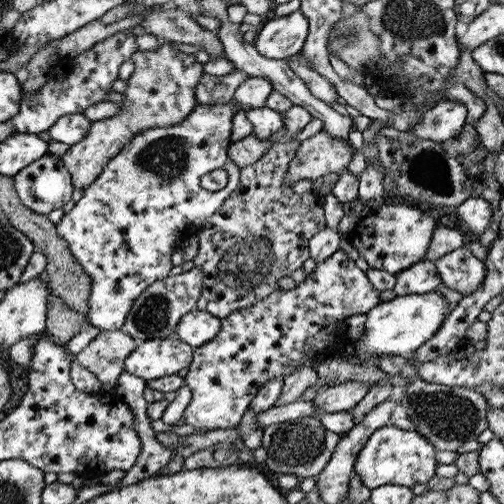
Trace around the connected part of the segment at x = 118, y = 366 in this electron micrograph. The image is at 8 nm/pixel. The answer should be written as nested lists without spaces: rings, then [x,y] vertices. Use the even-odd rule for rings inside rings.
[[[121,329],[107,330],[98,333],[86,348],[83,348],[74,358],[89,371],[92,371],[102,382],[102,391],[109,392],[117,386],[120,374],[125,371],[126,357],[137,347],[138,341]]]

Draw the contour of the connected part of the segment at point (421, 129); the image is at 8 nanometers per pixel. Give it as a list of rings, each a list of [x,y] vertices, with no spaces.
[[[440,99],[440,102],[432,108],[424,111],[422,122],[414,125],[412,133],[422,139],[446,144],[452,139],[458,139],[465,129],[468,110],[462,106],[462,102],[448,102],[448,99]]]

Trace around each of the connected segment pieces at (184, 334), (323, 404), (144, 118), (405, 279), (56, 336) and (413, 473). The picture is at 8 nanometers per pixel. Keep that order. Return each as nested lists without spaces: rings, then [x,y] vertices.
[[[197,308],[182,316],[175,328],[174,336],[193,348],[205,345],[218,334],[221,319]]]
[[[344,382],[328,387],[313,398],[322,413],[351,411],[369,392],[368,386],[360,382]]]
[[[163,41],[157,51],[136,50],[131,56],[135,71],[124,81],[127,89],[123,90],[124,100],[116,116],[98,120],[90,125],[86,137],[74,144],[61,158],[70,172],[73,188],[92,185],[108,164],[108,161],[134,136],[152,128],[168,128],[182,122],[194,107],[198,106],[195,99],[195,86],[203,77],[203,64],[196,60],[194,54],[187,54],[172,49],[170,42]]]
[[[422,260],[395,274],[393,291],[397,296],[426,294],[442,283],[437,266],[432,261]]]
[[[51,290],[47,296],[46,314],[45,332],[59,345],[65,345],[88,322],[83,314],[70,310],[70,307],[66,306],[66,303],[54,295]]]
[[[384,425],[375,430],[368,442],[358,453],[354,472],[370,489],[382,485],[400,485],[412,487],[414,484],[427,484],[437,474],[435,468],[438,462],[434,458],[436,450],[416,431],[406,431],[393,425]]]

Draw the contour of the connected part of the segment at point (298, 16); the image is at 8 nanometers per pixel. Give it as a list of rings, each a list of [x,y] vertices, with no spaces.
[[[299,10],[286,16],[269,17],[265,19],[263,27],[256,35],[253,45],[266,58],[286,59],[289,56],[299,54],[308,31],[308,19]]]

